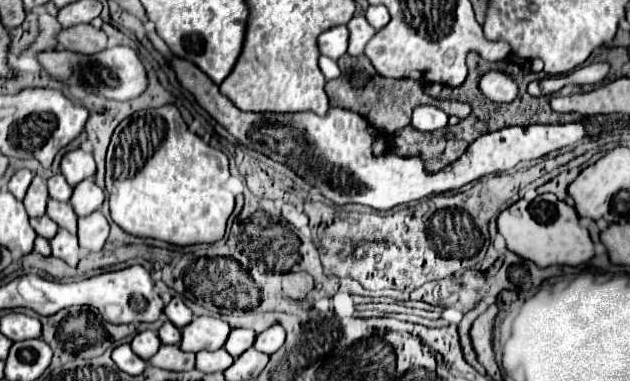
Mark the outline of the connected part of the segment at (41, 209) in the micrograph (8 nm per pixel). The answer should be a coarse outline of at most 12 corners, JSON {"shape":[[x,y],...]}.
{"shape":[[35,174],[25,208],[29,216],[43,216],[49,200],[47,180]]}

